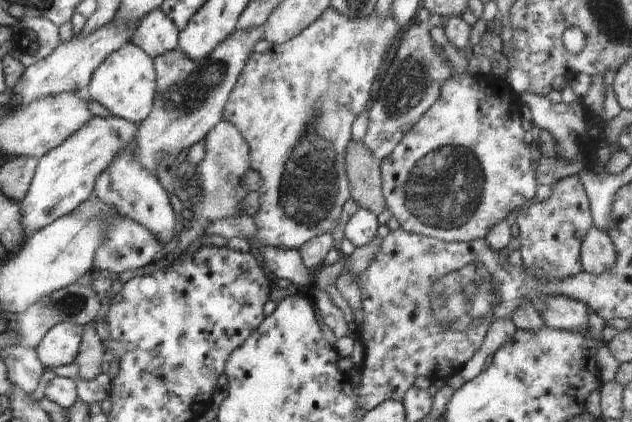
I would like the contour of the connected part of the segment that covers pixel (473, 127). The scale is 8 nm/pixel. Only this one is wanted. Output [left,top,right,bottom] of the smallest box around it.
[379,73,537,242]

